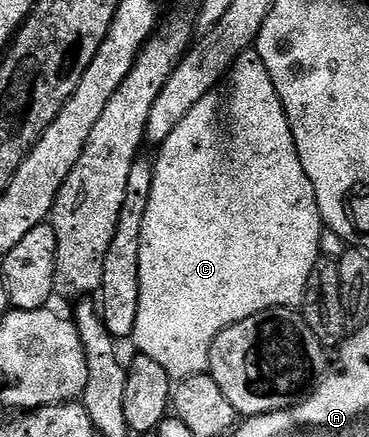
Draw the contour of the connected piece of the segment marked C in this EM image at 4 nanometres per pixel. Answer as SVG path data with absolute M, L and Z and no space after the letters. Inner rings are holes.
M256 51L243 52L232 65L218 94L202 98L178 126L174 126L174 134L159 145L160 157L154 160L154 186L150 190L150 198L146 206L146 214L142 222L142 250L140 251L140 297L138 298L138 322L134 326L130 340L136 343L136 352L146 358L154 358L166 374L177 381L187 376L203 376L208 372L210 350L214 346L214 338L223 328L242 322L259 312L271 308L296 308L303 305L306 294L306 282L310 282L310 270L323 257L338 260L347 251L348 245L340 235L324 227L324 219L318 210L318 198L314 198L314 186L310 186L310 178L306 178L306 170L302 170L302 162L296 153L296 143L292 137L292 127L284 113L282 102L274 90L274 82L270 82L270 74Z

